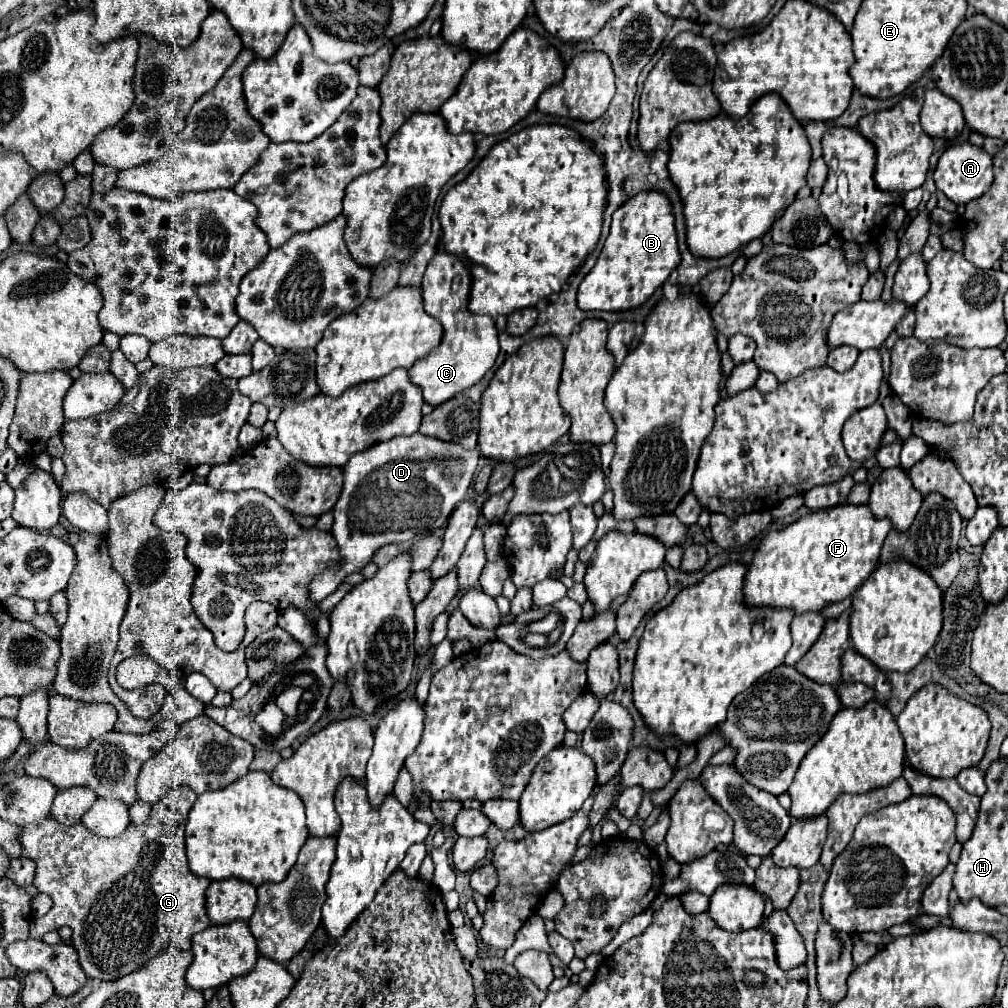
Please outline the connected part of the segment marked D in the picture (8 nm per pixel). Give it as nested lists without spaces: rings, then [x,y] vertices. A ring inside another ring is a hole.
[[[421,433],[395,437],[355,453],[343,467],[345,483],[333,507],[335,523],[331,535],[337,541],[341,565],[327,567],[315,575],[307,595],[311,605],[319,605],[327,595],[335,593],[345,577],[359,573],[383,545],[405,543],[415,531],[445,527],[453,509],[469,491],[479,457],[477,447],[465,449],[459,443],[447,443]]]

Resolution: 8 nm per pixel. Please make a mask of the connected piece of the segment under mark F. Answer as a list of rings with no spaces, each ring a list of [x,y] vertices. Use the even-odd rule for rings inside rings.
[[[839,505],[829,511],[815,511],[807,517],[787,525],[781,531],[769,531],[759,549],[753,555],[753,561],[745,575],[745,605],[747,607],[771,607],[771,609],[789,609],[795,615],[807,611],[821,611],[831,603],[839,603],[851,595],[877,567],[879,551],[887,533],[891,531],[889,519],[875,519],[867,505]]]

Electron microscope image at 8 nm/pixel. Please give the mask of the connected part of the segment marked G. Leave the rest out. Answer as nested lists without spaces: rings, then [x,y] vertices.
[[[177,787],[165,799],[153,805],[151,817],[145,823],[131,823],[121,835],[113,839],[97,837],[81,823],[65,827],[53,817],[45,819],[41,825],[23,829],[23,849],[27,857],[31,857],[37,865],[33,885],[39,893],[49,895],[53,901],[53,907],[45,917],[33,919],[29,937],[41,939],[47,931],[69,925],[73,929],[71,943],[79,955],[83,971],[91,979],[101,981],[115,981],[119,977],[125,977],[127,973],[137,971],[167,945],[173,944],[184,951],[190,950],[191,937],[211,925],[205,909],[205,889],[211,881],[191,875],[183,843],[187,811],[191,811],[195,799],[197,795],[189,787]]]

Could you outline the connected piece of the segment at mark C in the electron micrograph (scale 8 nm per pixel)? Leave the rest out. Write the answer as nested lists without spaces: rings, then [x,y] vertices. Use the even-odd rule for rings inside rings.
[[[437,253],[429,261],[421,283],[423,307],[431,317],[441,321],[443,339],[435,351],[427,353],[423,359],[417,359],[407,373],[411,383],[415,383],[423,391],[425,403],[433,407],[449,401],[453,395],[479,383],[481,377],[493,367],[499,355],[499,339],[497,339],[495,323],[491,317],[477,317],[467,309],[469,291],[471,291],[471,275],[457,257],[447,253]],[[455,275],[461,277],[461,287],[453,295],[451,283]]]

